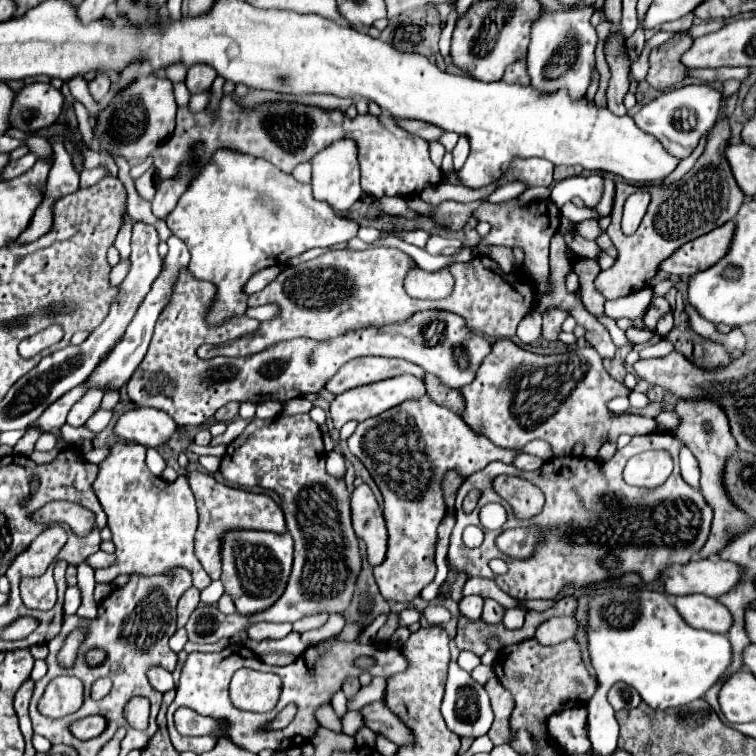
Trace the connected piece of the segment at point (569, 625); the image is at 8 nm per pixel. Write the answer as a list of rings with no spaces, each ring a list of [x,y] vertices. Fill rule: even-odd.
[[[570,616],[562,618],[550,618],[538,626],[534,638],[540,644],[558,644],[564,642],[566,638],[574,638],[578,630],[578,622]]]

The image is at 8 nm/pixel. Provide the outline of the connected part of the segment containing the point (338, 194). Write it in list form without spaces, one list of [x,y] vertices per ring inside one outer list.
[[[340,140],[312,158],[312,196],[330,204],[336,212],[348,212],[362,198],[358,152],[352,140]]]

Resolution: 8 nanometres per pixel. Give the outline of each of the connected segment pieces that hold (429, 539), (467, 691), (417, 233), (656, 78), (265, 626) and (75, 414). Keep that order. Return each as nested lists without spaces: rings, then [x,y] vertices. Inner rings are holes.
[[[428,394],[360,422],[348,438],[348,448],[368,468],[384,496],[384,518],[390,540],[386,560],[374,568],[374,578],[380,594],[396,602],[410,602],[434,580],[436,528],[446,514],[440,484],[448,470],[470,476],[494,460],[512,464],[518,452],[534,454],[542,460],[550,460],[552,456],[550,444],[544,440],[528,442],[520,450],[498,448],[484,436],[476,436],[452,410],[434,404]]]
[[[452,642],[450,646],[452,646],[452,652],[456,652],[456,654],[452,656],[450,666],[448,666],[448,682],[446,682],[444,702],[442,702],[442,716],[444,716],[446,724],[448,724],[448,728],[452,732],[456,732],[458,736],[462,736],[462,738],[478,738],[478,736],[484,736],[490,730],[490,724],[492,724],[490,698],[488,698],[484,686],[476,684],[472,680],[472,676],[458,666],[458,662],[456,662],[456,656],[458,656],[456,644]]]
[[[422,229],[404,230],[401,234],[401,238],[405,240],[405,242],[421,249],[425,249],[429,236],[430,233]]]
[[[676,36],[662,44],[660,48],[654,48],[648,56],[650,70],[646,76],[646,82],[654,86],[656,90],[668,90],[674,84],[680,84],[686,76],[686,70],[680,62],[680,56],[690,48],[692,38],[690,36]]]
[[[260,622],[248,628],[248,636],[254,642],[262,640],[280,640],[292,632],[292,624],[272,624],[272,622]]]
[[[92,386],[68,412],[68,424],[70,426],[84,426],[86,420],[96,412],[96,408],[102,402],[102,396],[106,394],[106,390],[102,386]]]

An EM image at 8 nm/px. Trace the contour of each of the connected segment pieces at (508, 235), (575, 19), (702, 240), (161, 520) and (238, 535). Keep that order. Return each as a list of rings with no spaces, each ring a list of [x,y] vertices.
[[[512,198],[508,202],[500,204],[482,204],[474,210],[476,220],[488,222],[492,228],[490,232],[480,240],[476,246],[476,254],[490,256],[490,246],[508,246],[508,248],[520,248],[524,252],[524,266],[534,276],[534,282],[538,290],[548,288],[548,246],[550,238],[560,228],[560,210],[556,204],[552,204],[550,198],[534,200],[534,202],[520,202],[518,198]]]
[[[572,6],[566,10],[550,12],[542,8],[540,16],[532,24],[530,50],[528,50],[528,74],[530,84],[542,92],[554,92],[558,88],[568,88],[572,98],[586,94],[590,86],[590,72],[594,66],[596,30],[590,24],[594,6]]]
[[[730,220],[714,228],[714,232],[708,232],[706,236],[698,236],[696,240],[682,244],[682,248],[678,248],[678,252],[674,252],[670,260],[662,262],[660,270],[670,276],[686,276],[686,278],[692,276],[694,272],[702,272],[712,264],[716,264],[728,252],[732,234],[734,222]]]
[[[116,442],[110,448],[110,454],[98,464],[98,478],[94,482],[94,492],[106,512],[108,528],[112,532],[112,542],[116,546],[116,562],[110,568],[98,568],[96,570],[96,582],[112,582],[120,574],[160,574],[174,566],[184,566],[194,576],[196,588],[206,588],[206,572],[200,564],[200,560],[194,556],[194,534],[198,530],[198,510],[194,502],[194,494],[190,490],[190,484],[184,476],[178,476],[174,482],[166,482],[162,478],[156,478],[148,466],[146,466],[146,448],[142,444],[126,444]]]
[[[230,532],[230,536],[226,536],[222,542],[220,580],[240,614],[260,612],[280,598],[292,570],[292,544],[290,534],[278,536],[272,532]]]

